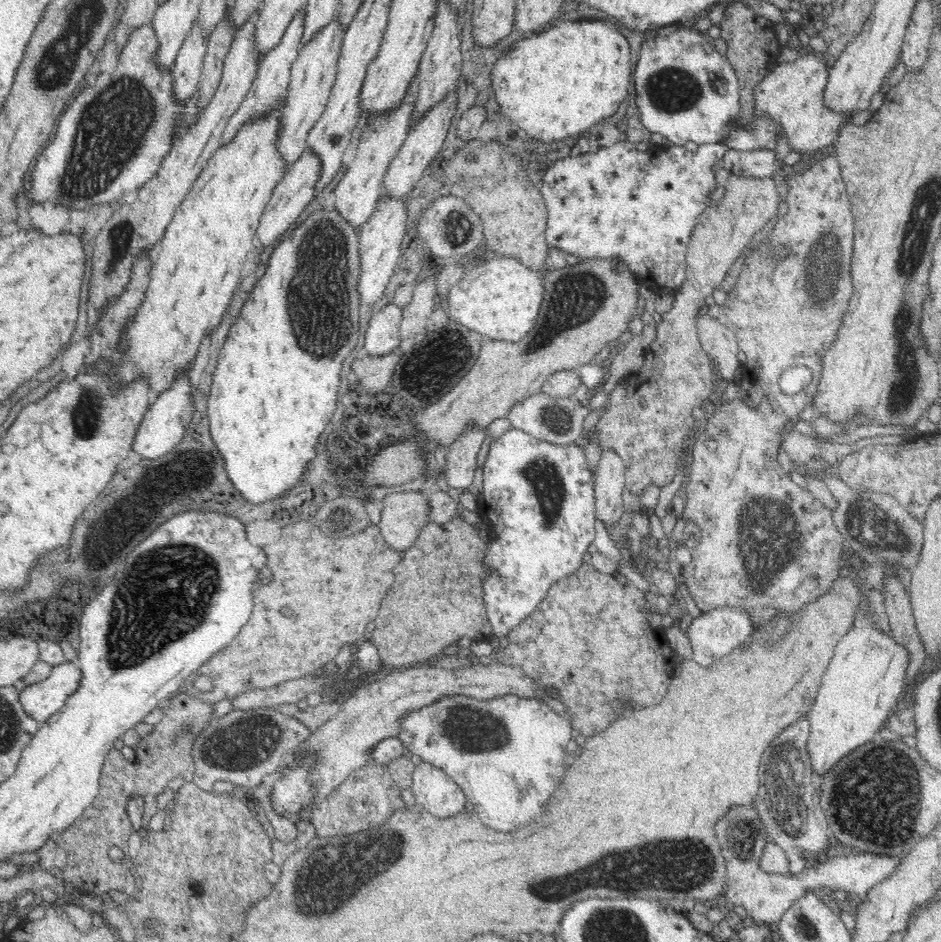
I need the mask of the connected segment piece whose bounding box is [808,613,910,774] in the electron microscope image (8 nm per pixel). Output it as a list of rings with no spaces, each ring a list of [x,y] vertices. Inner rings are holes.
[[[856,613],[848,634],[834,650],[834,658],[822,676],[816,704],[810,712],[808,752],[814,772],[828,772],[840,758],[858,746],[877,739],[878,730],[895,711],[910,664],[910,651],[892,633],[882,633],[864,613]]]

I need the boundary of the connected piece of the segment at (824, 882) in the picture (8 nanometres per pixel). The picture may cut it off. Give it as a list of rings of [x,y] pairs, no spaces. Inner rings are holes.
[[[735,806],[730,808],[728,816],[722,816],[716,824],[718,847],[725,858],[726,877],[724,894],[731,906],[743,907],[757,924],[778,924],[782,916],[807,893],[825,890],[847,893],[849,896],[860,898],[865,896],[870,888],[890,877],[894,868],[900,864],[900,858],[886,858],[878,854],[858,854],[844,858],[825,859],[818,865],[813,865],[798,876],[780,875],[763,872],[760,863],[762,850],[770,840],[768,831],[762,820],[752,808]],[[720,830],[720,832],[718,832]]]

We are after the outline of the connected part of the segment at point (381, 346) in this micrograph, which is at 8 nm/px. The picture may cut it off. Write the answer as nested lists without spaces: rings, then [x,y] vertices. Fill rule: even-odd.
[[[392,302],[372,315],[364,339],[366,353],[371,356],[382,356],[396,350],[402,342],[401,321],[402,309]]]

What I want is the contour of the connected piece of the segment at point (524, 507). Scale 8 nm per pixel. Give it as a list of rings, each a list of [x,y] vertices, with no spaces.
[[[513,427],[491,443],[490,452],[483,467],[483,491],[479,495],[478,505],[478,511],[482,516],[490,514],[490,512],[496,514],[496,520],[494,520],[496,522],[496,538],[492,538],[492,541],[489,542],[490,548],[487,550],[487,555],[485,556],[487,566],[493,572],[496,572],[496,574],[490,575],[486,582],[482,582],[484,584],[482,589],[484,589],[484,603],[486,603],[486,615],[488,615],[488,621],[490,621],[491,635],[498,637],[507,636],[510,629],[520,624],[526,616],[530,616],[534,612],[536,605],[546,596],[550,586],[558,582],[561,578],[573,573],[583,563],[584,554],[586,554],[588,546],[593,543],[594,534],[596,534],[595,522],[597,519],[595,515],[593,476],[588,469],[588,460],[586,459],[586,454],[584,454],[585,450],[577,446],[576,443],[570,444],[570,446],[572,448],[554,448],[552,444],[546,444],[542,440],[536,440],[530,434]]]

